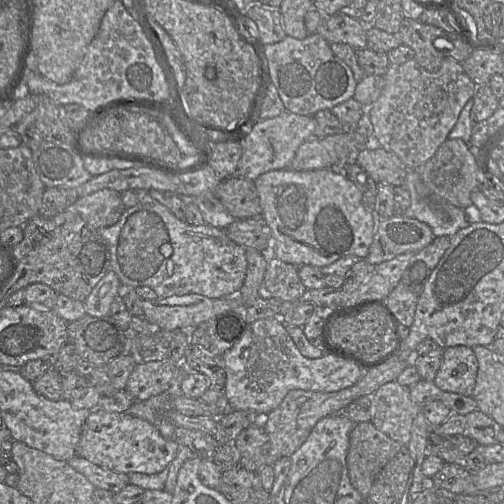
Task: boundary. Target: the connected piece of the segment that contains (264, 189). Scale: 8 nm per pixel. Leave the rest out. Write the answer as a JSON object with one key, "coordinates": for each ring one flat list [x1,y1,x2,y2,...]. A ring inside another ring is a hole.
{"coordinates":[[331,168,295,171,272,170,255,180,262,216,272,230,269,251,261,251,267,261,276,256,295,266,321,268,345,255,365,259,379,220,376,211,367,210,362,193,343,173]]}

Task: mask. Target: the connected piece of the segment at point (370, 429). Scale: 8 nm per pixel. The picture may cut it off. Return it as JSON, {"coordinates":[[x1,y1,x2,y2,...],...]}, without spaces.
{"coordinates":[[371,421,356,424,349,436,349,449,346,458,348,473,353,487,366,499,371,487,384,468,404,447,379,431]]}

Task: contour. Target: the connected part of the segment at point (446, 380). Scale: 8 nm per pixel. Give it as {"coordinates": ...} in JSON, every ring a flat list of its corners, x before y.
{"coordinates":[[447,347,442,350,442,363,434,383,443,391,472,396,477,371,478,361,471,347]]}

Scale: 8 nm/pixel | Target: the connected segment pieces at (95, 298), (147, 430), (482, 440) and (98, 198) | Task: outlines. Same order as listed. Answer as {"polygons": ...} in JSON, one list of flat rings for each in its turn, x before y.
{"polygons":[[[109,270,84,301,86,314,96,317,110,315,112,303,121,292,122,284,118,276]],[[90,410,82,427,75,456,117,473,157,474,176,457,179,443,165,439,150,422,129,414]],[[479,409,465,415,452,413,442,424,433,428,439,435,463,435,482,446,498,443,503,427]],[[102,189,80,197,73,205,84,221,96,228,115,224,127,209,122,201,122,192,113,189]]]}

